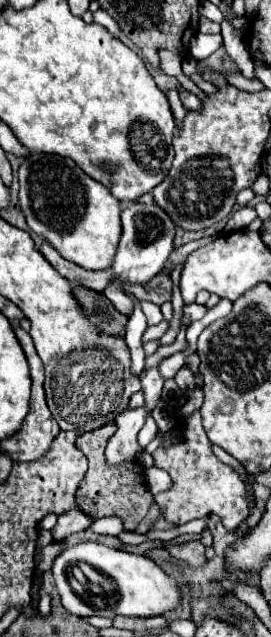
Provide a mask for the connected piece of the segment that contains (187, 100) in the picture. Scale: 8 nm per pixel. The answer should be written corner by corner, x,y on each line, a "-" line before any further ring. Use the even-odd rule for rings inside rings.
179,89
179,97
181,97
181,103
183,103
183,107
185,107
185,109
199,111
201,101
199,101
193,93
189,93
189,91
185,91
185,89

